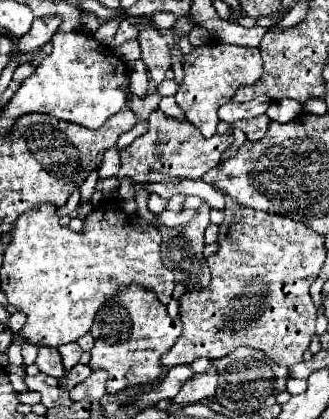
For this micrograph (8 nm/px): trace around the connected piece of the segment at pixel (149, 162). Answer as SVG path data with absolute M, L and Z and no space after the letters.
M156 110L148 118L148 130L142 136L138 136L128 148L124 148L120 152L122 166L120 166L120 172L116 176L118 178L130 176L134 182L144 184L148 170L154 168L158 172L168 172L168 174L174 174L174 176L184 176L184 178L198 180L198 178L202 178L202 174L206 170L210 170L216 164L220 164L220 154L232 142L234 142L232 132L214 134L210 140L206 140L198 132L198 128L194 128L194 124L168 118L160 110Z

